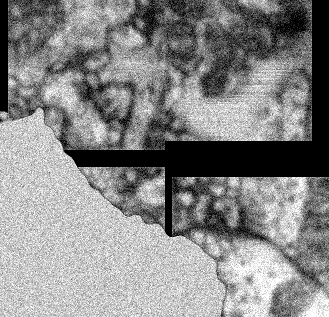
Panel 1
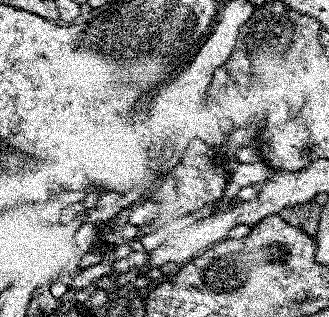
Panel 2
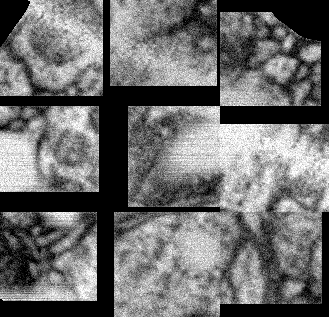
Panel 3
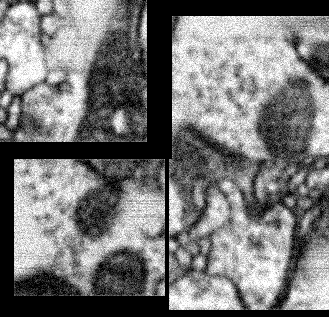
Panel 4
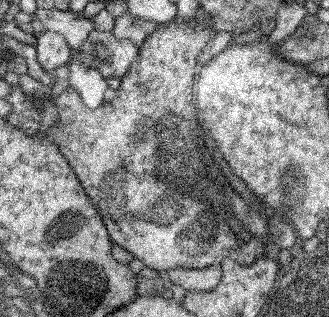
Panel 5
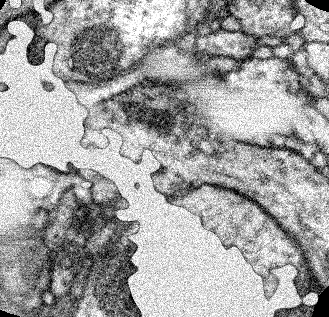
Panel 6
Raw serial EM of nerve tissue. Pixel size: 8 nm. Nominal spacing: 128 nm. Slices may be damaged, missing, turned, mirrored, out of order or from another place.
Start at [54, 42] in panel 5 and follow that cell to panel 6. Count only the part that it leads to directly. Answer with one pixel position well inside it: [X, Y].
[239, 46]

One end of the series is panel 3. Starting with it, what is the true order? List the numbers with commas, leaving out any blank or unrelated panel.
3, 5, 1, 4, 6, 2

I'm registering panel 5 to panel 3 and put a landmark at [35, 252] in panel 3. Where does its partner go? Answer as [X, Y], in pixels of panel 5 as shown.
[302, 258]

